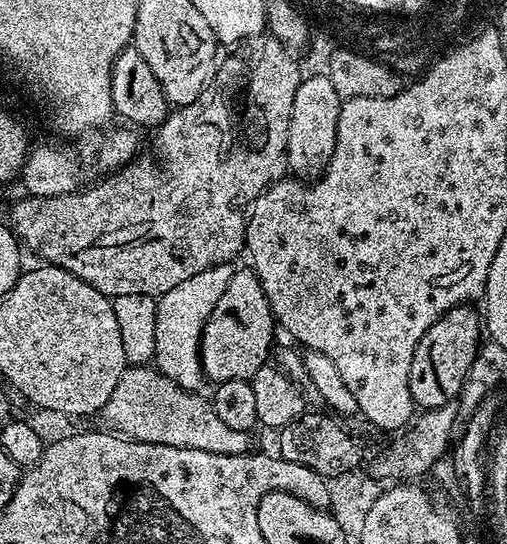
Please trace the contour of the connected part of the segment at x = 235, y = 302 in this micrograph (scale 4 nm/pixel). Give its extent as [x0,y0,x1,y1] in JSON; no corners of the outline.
[202,269,276,384]

